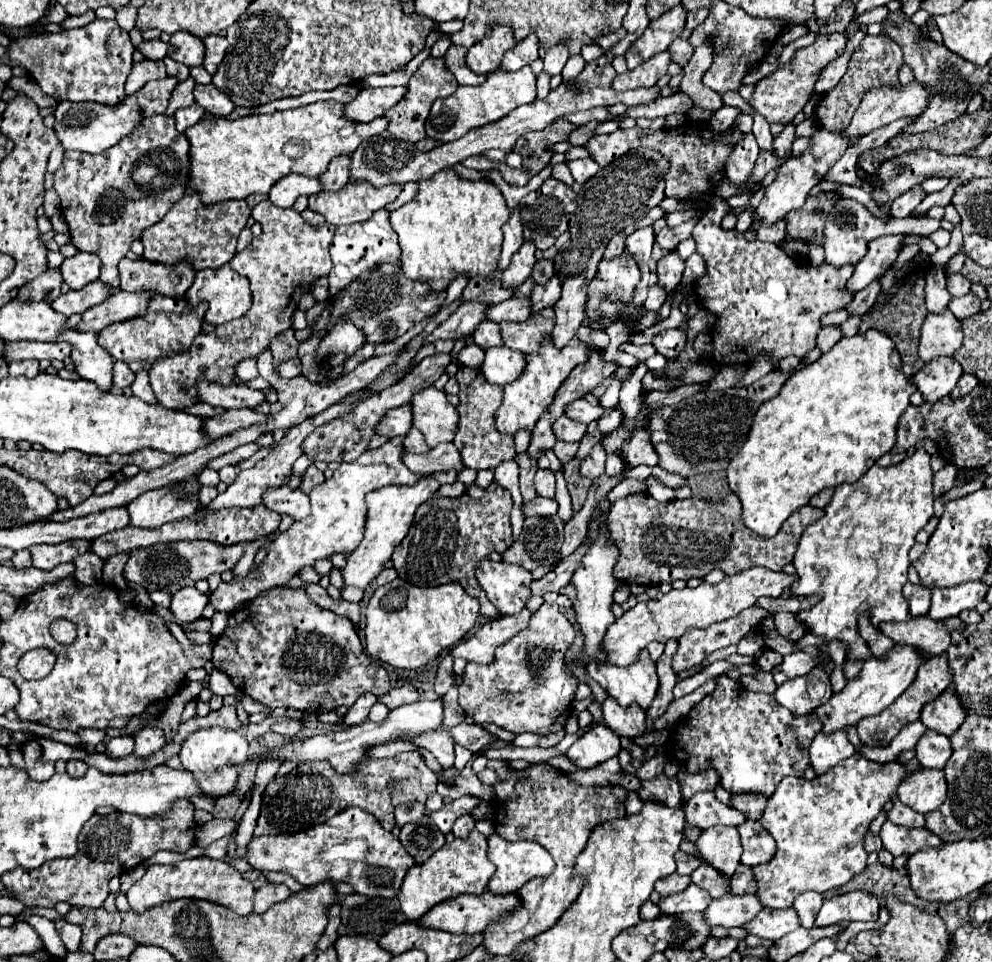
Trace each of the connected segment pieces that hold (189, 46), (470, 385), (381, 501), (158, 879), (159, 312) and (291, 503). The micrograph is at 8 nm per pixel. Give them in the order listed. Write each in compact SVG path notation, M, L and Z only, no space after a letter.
M175 32L169 40L169 56L185 66L199 66L205 56L203 40L189 32Z
M459 366L459 372L455 374L457 384L459 384L459 424L457 424L457 432L453 438L453 444L457 446L457 450L461 452L461 462L467 468L475 468L475 470L483 470L483 468L495 468L505 460L513 460L515 456L515 448L513 448L513 436L505 436L501 432L497 432L495 428L495 412L497 406L501 404L501 386L497 384L489 384L483 376L479 368L465 368Z
M421 478L417 484L413 486L385 486L379 490L373 490L365 496L367 500L367 522L365 522L365 534L361 544L347 556L347 566L343 568L343 580L349 586L355 588L367 588L367 584L371 584L375 580L375 576L383 570L385 560L391 558L393 550L401 544L401 540L405 538L413 514L415 510L431 498L431 494L435 494L439 490L439 482L435 478Z
M201 856L201 858L189 858L167 866L149 866L145 876L129 888L127 898L133 912L145 912L147 908L153 908L157 904L171 902L177 898L197 898L197 900L209 900L209 902L221 904L237 912L239 916L247 916L253 912L253 894L255 894L253 884L245 880L241 872L237 872L223 860Z
M155 294L149 300L149 310L145 312L145 316L103 328L97 336L97 344L103 350L107 350L113 360L125 362L133 372L141 368L149 370L159 356L173 356L183 350L189 350L193 338L201 332L201 322L205 312L207 312L205 302L191 306L185 298L167 298L167 296Z
M281 486L281 488L271 488L269 492L265 492L265 500L263 504L279 514L289 514L293 520L303 520L305 516L309 516L311 504L309 504L309 496L299 490L299 488L291 488L291 486Z

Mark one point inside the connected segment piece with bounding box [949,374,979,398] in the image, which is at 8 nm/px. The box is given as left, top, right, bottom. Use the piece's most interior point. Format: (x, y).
(967, 382)

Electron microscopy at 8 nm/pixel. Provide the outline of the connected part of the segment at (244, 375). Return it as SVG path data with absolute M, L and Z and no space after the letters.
M249 358L249 360L241 360L241 364L237 364L237 376L241 380L253 380L259 376L257 372L257 358Z

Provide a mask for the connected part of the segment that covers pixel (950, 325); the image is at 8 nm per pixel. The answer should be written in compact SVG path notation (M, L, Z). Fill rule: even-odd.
M927 312L921 324L919 336L919 356L923 362L929 362L939 356L953 356L963 342L961 322L949 312Z

